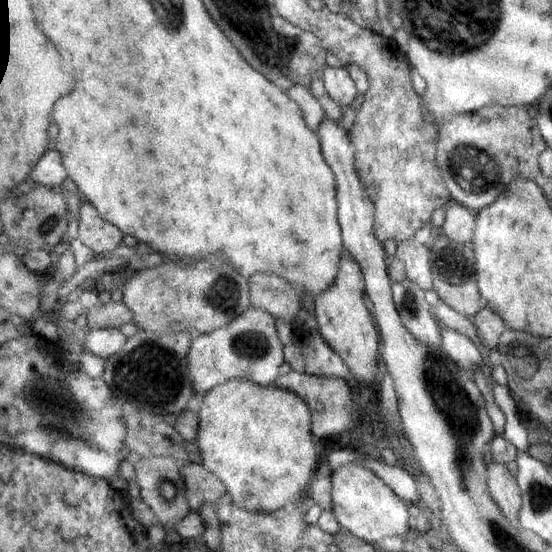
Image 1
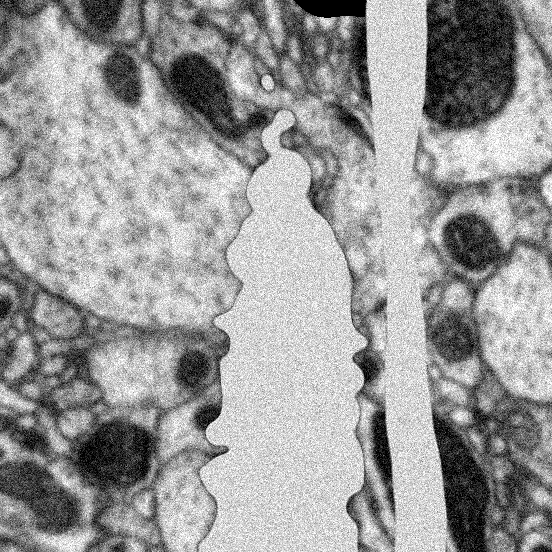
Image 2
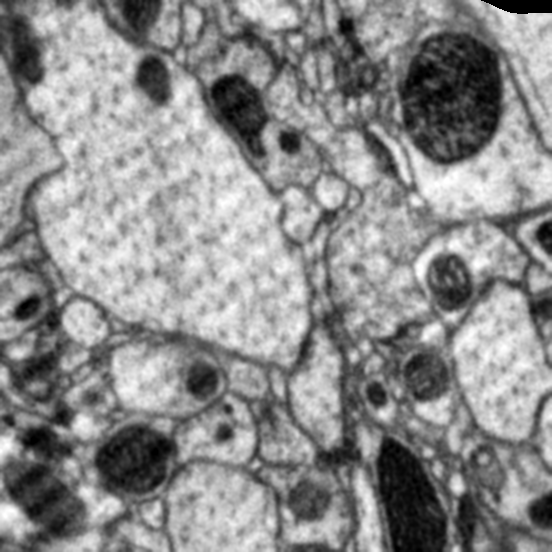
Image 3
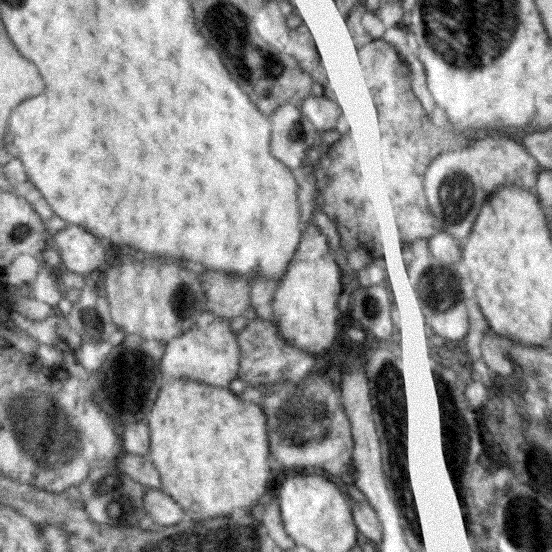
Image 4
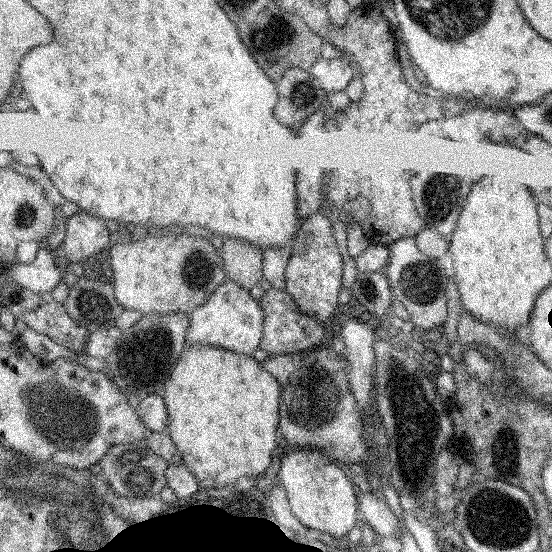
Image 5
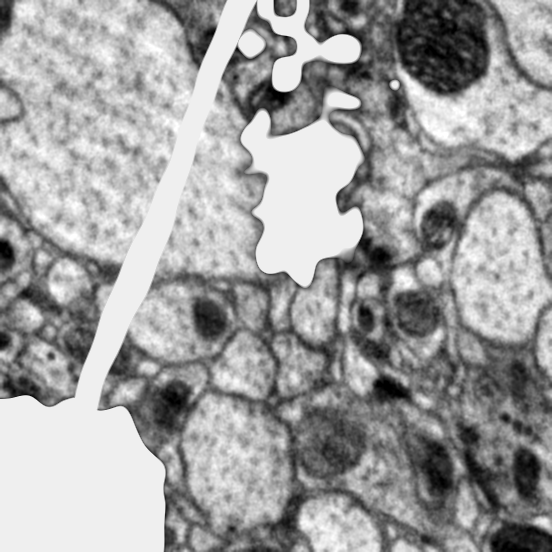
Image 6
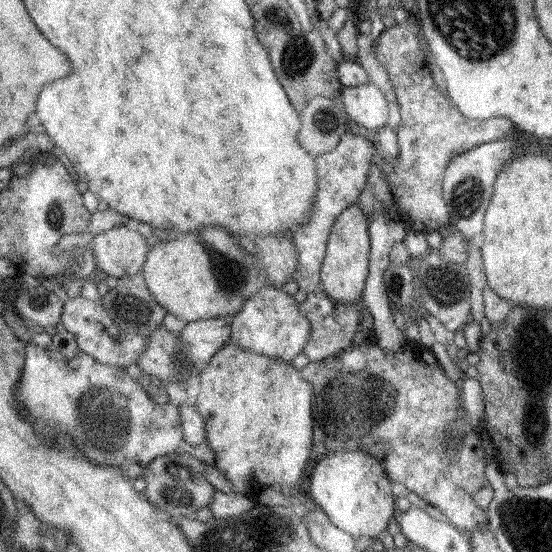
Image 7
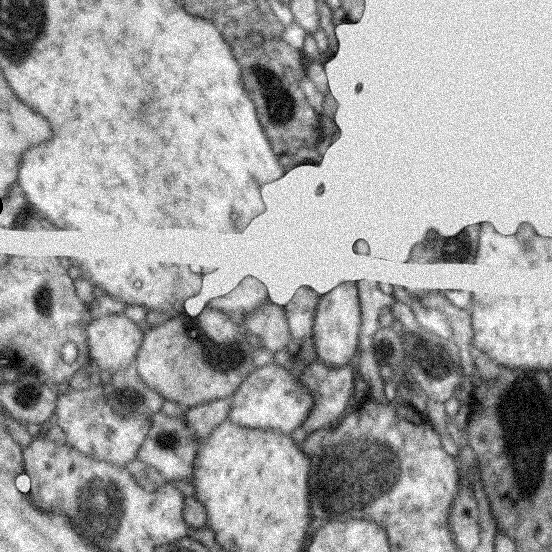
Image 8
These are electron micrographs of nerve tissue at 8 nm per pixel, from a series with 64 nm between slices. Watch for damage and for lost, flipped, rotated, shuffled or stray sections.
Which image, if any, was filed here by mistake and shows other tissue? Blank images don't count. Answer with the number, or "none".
none

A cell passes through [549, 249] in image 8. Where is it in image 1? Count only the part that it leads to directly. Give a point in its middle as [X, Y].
[525, 269]

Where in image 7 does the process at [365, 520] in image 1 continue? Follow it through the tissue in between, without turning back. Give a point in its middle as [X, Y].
[351, 487]

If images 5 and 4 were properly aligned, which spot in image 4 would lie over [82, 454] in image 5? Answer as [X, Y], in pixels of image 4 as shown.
[62, 474]

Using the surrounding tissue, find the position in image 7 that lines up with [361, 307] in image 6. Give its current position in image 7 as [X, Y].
[395, 278]

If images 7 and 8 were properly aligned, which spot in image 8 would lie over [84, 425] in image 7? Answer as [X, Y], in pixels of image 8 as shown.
[82, 523]

